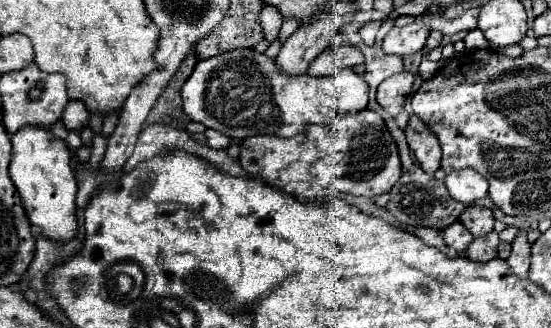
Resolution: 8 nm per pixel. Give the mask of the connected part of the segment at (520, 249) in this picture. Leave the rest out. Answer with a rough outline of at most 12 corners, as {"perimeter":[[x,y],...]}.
{"perimeter":[[518,230],[508,256],[512,272],[528,278],[528,230]]}

